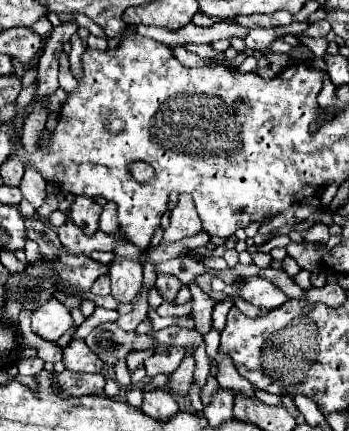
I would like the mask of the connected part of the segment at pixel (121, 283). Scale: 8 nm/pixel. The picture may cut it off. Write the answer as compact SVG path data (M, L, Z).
M116 256L116 262L110 266L110 282L110 296L114 296L120 304L136 302L138 292L142 290L142 264Z

